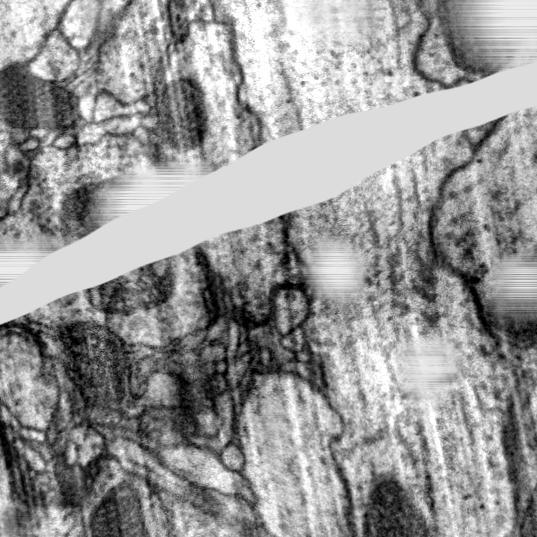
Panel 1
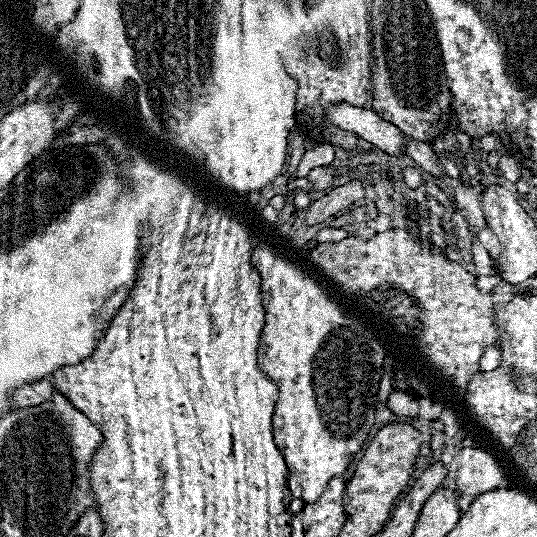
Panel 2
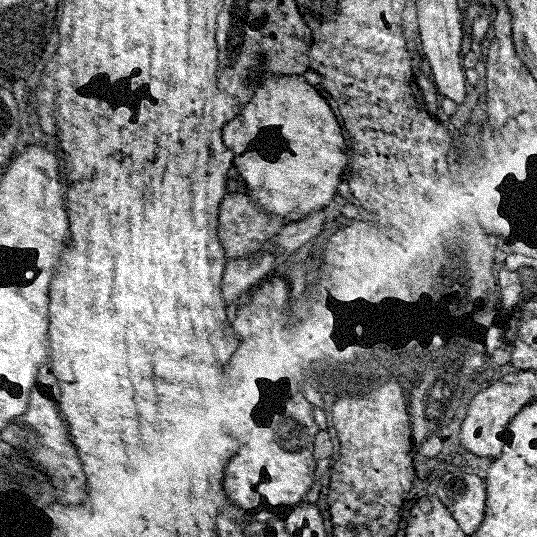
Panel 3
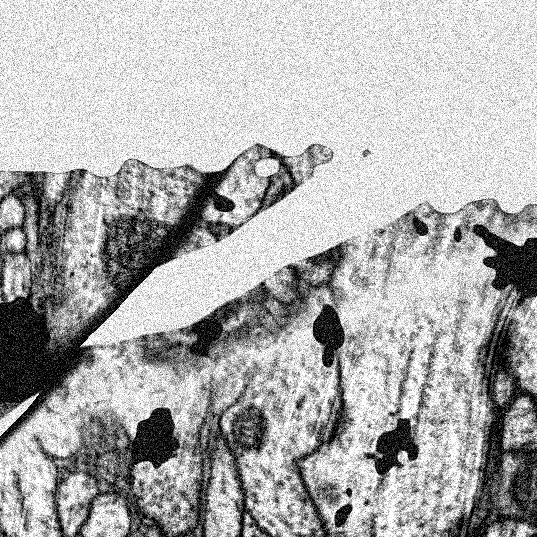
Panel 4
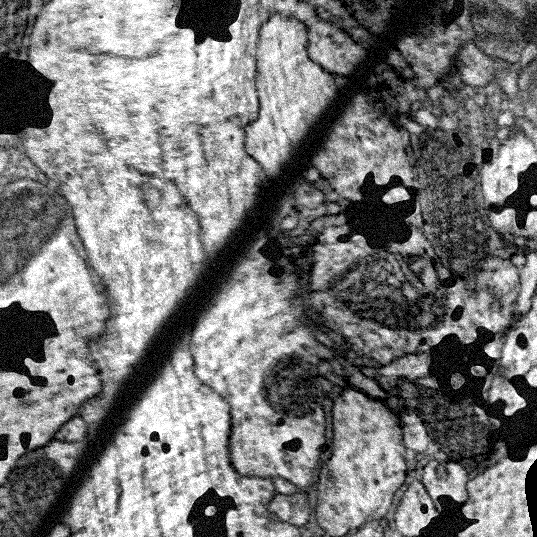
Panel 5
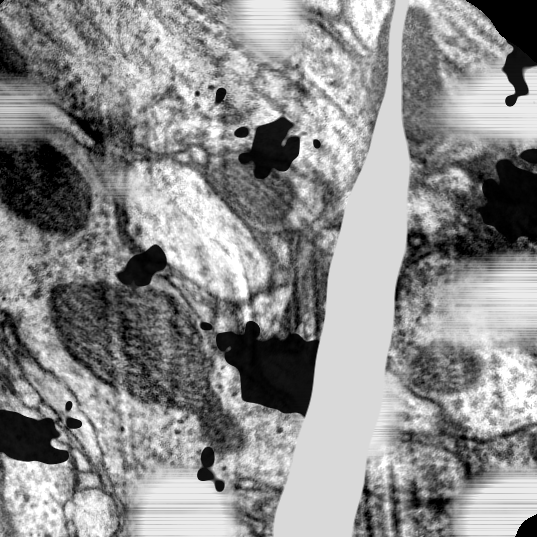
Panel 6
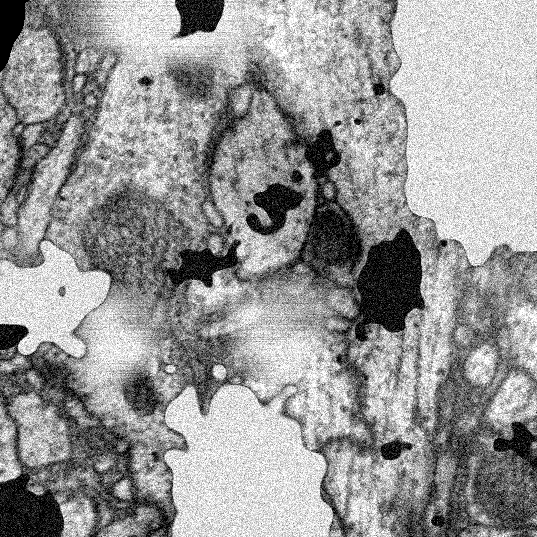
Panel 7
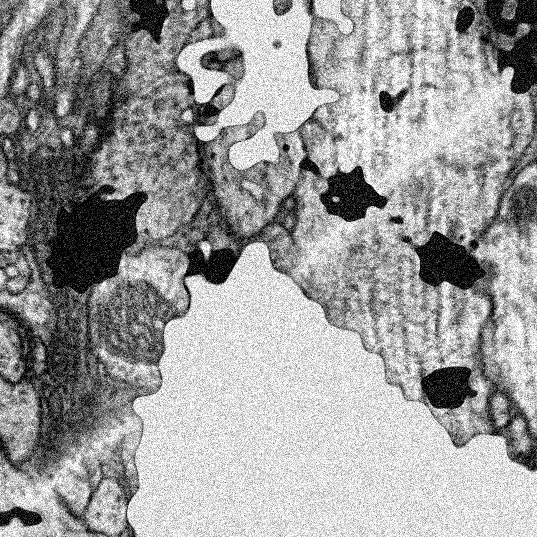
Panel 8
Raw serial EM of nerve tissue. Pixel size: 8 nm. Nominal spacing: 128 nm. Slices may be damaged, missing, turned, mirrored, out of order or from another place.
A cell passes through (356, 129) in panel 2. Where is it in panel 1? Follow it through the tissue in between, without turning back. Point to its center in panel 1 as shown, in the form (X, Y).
(202, 467)

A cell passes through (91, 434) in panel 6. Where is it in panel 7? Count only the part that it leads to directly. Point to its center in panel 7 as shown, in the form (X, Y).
(50, 174)

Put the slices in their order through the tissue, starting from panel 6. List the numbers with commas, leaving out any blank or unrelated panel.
6, 7, 4, 3, 8, 5, 1, 2

